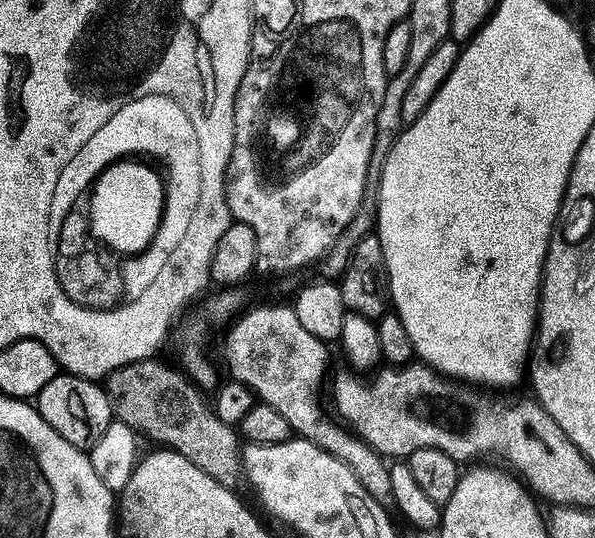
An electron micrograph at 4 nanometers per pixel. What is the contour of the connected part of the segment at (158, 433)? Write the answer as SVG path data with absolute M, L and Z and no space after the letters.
M147 360L130 364L126 368L116 370L106 379L108 395L112 397L112 408L115 417L124 422L137 435L150 438L159 447L167 447L176 451L190 464L202 468L206 476L214 476L218 484L223 486L239 487L244 473L244 456L241 450L242 438L233 427L222 424L218 416L204 403L205 395L198 392L198 387L187 374L181 372L175 365L167 366L159 360Z

